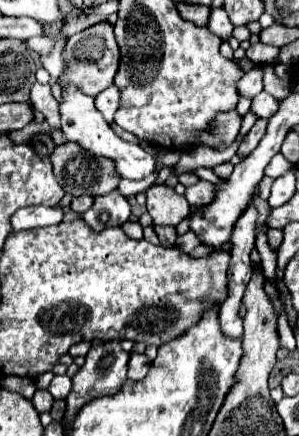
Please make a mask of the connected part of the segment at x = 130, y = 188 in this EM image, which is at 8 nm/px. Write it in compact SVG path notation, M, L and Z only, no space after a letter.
M152 172L148 177L139 181L132 181L122 178L118 184L118 190L124 196L136 195L147 189L157 178L158 172Z

